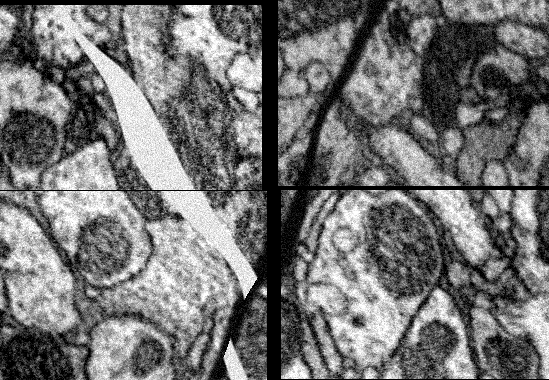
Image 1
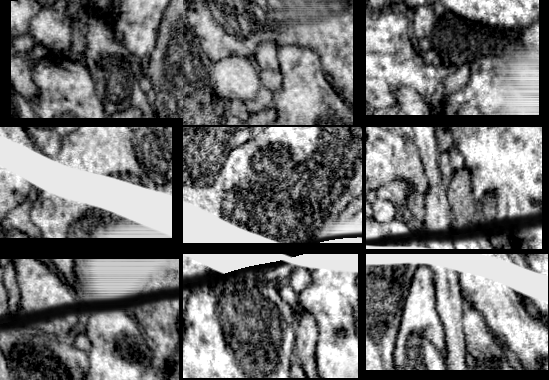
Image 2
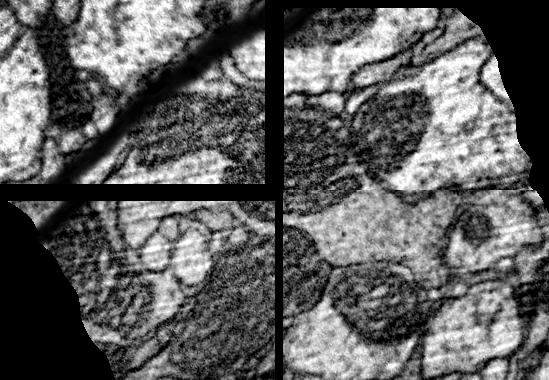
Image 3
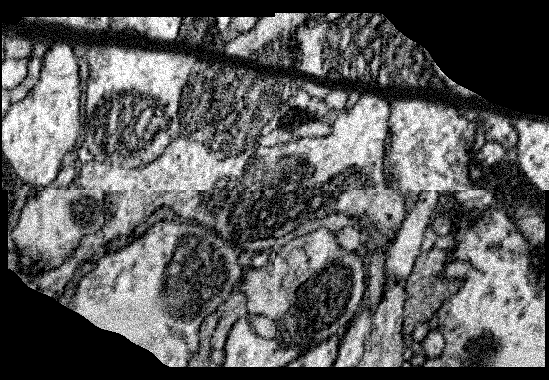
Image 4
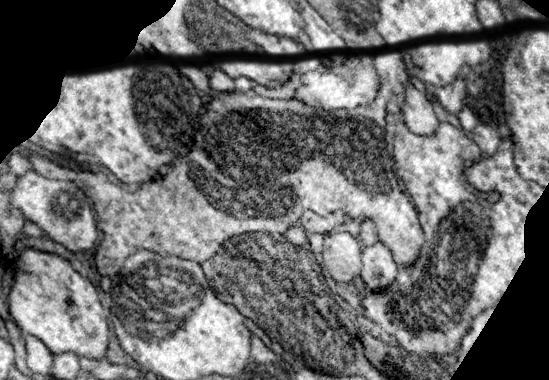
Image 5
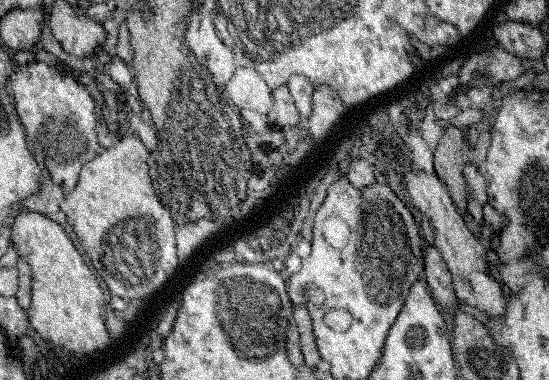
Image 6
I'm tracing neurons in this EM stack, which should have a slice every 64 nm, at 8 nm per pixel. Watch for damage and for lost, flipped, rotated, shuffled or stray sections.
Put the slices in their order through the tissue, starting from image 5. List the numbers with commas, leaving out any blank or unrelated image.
5, 3, 2, 4, 6, 1

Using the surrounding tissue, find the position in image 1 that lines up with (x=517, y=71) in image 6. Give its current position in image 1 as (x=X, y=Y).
(x=531, y=75)

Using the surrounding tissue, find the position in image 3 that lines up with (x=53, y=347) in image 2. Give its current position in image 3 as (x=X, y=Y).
(x=521, y=292)

